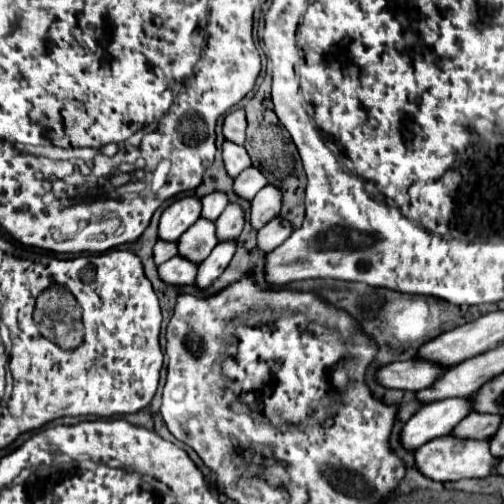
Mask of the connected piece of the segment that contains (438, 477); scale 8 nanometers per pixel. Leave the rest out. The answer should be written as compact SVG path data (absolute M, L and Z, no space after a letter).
M447 434L447 436L427 442L419 450L415 450L415 468L423 476L427 476L435 482L455 482L455 480L463 480L463 478L485 478L493 472L493 466L499 462L495 456L491 456L487 446L489 446L489 440L469 442L469 440L459 440L459 438L453 438Z

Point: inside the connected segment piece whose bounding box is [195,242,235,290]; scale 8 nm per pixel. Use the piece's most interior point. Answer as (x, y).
(212, 267)

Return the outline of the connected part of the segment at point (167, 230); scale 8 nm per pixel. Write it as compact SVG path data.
M185 196L175 200L163 214L159 222L159 238L165 242L177 242L179 236L193 226L201 216L201 200L195 196Z

